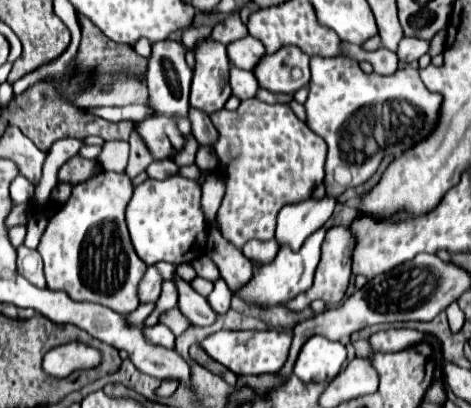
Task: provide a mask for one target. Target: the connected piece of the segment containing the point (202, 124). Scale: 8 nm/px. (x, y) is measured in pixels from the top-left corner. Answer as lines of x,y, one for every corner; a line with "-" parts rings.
190,108
188,118
190,118
190,122
192,122
192,132
194,132
196,140
198,140
202,146
212,148
212,146
214,146
214,140
218,140
218,130
214,128
212,120
208,120
204,112
194,110
194,108

